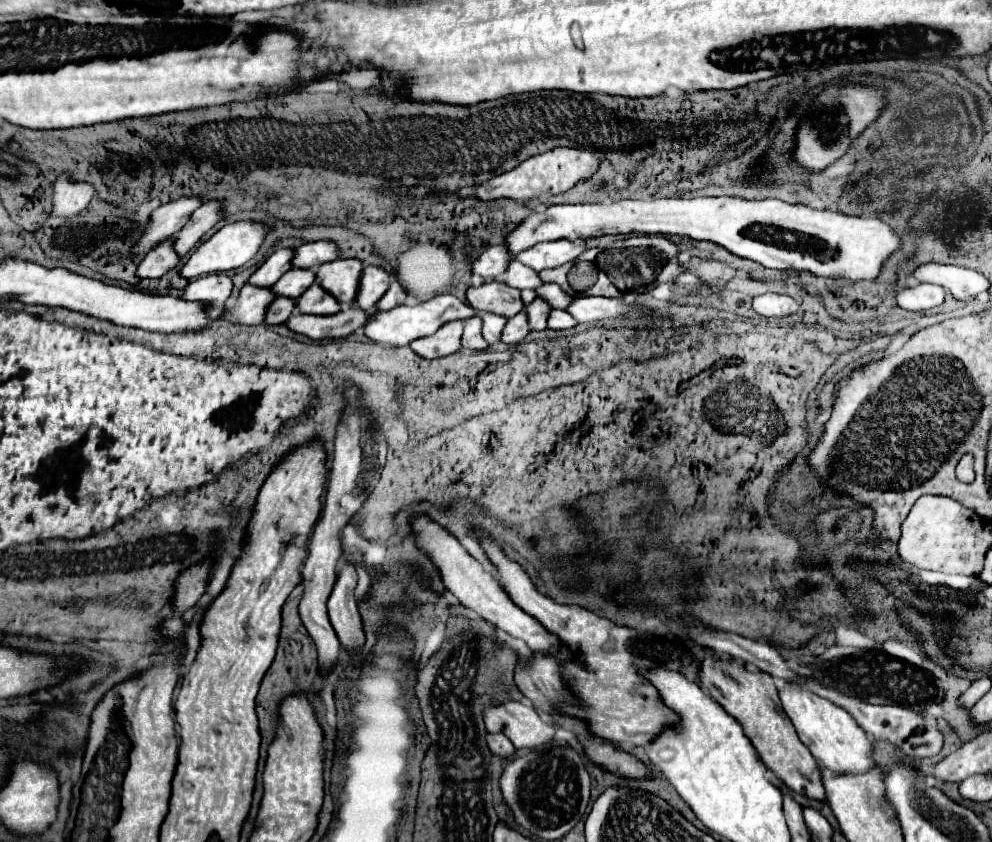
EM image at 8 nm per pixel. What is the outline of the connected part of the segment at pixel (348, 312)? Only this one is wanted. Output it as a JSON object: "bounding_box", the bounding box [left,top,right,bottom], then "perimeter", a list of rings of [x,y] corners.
{"bounding_box":[284,309,366,339],"perimeter":[[[344,309],[336,315],[292,315],[284,325],[308,339],[342,339],[364,325],[366,313],[360,309]]]}

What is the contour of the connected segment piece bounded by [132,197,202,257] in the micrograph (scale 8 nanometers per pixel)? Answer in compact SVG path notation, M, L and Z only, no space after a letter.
M180 197L176 201L158 207L152 213L152 223L146 227L142 239L138 241L138 247L132 249L134 255L142 257L142 253L152 249L156 243L178 233L200 205L202 205L202 197Z

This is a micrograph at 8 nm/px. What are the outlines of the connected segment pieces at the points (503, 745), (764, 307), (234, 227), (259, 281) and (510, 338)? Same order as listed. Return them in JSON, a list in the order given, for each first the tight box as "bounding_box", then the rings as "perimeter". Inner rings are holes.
[{"bounding_box":[488,733,516,759],"perimeter":[[[488,733],[488,745],[490,745],[490,751],[502,759],[512,759],[516,755],[516,747],[512,745],[512,741],[500,733],[498,735]]]},{"bounding_box":[752,293,798,317],"perimeter":[[[766,293],[752,299],[752,309],[762,317],[786,317],[798,311],[798,303],[786,295]]]},{"bounding_box":[180,221,272,279],"perimeter":[[[236,221],[224,225],[220,231],[216,231],[208,241],[204,241],[188,259],[188,263],[180,269],[180,275],[186,279],[196,279],[206,273],[220,273],[220,271],[230,271],[236,267],[246,265],[260,249],[260,245],[266,239],[266,233],[270,233],[272,227],[262,223],[262,221]]]},{"bounding_box":[248,249,294,287],"perimeter":[[[278,249],[274,251],[262,265],[260,269],[250,277],[248,283],[258,285],[258,287],[272,287],[286,271],[292,269],[292,257],[294,249]]]},{"bounding_box":[502,311,532,345],"perimeter":[[[524,311],[524,313],[518,313],[516,317],[510,317],[510,319],[508,319],[508,325],[504,327],[504,333],[502,333],[502,343],[516,345],[516,343],[520,343],[522,339],[526,339],[530,331],[532,331],[532,329],[530,329],[530,323],[528,323],[526,311]]]}]

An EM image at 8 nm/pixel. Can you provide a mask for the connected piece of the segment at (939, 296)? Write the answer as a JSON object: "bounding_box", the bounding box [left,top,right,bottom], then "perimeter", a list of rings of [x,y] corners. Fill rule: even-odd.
{"bounding_box":[896,283,944,311],"perimeter":[[[920,283],[916,287],[906,287],[896,295],[898,307],[906,311],[924,311],[940,305],[944,301],[944,287],[932,283]]]}

